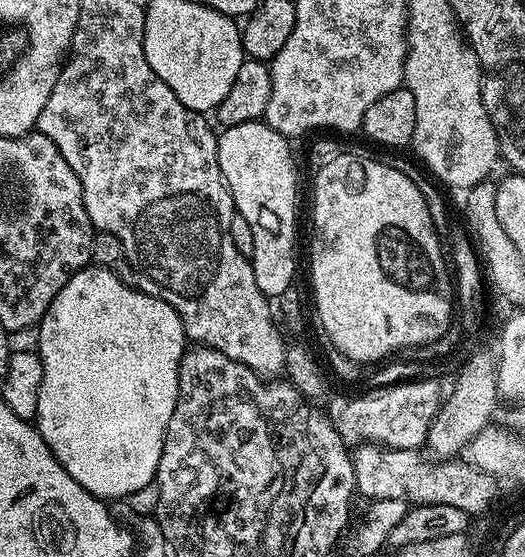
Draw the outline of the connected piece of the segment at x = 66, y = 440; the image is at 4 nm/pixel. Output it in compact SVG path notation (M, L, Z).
M82 268L68 275L65 286L61 286L37 325L43 377L34 423L57 462L89 494L108 502L114 502L118 496L125 498L154 481L169 418L173 418L173 406L177 406L179 363L185 351L179 312L161 297L137 289L108 268Z

